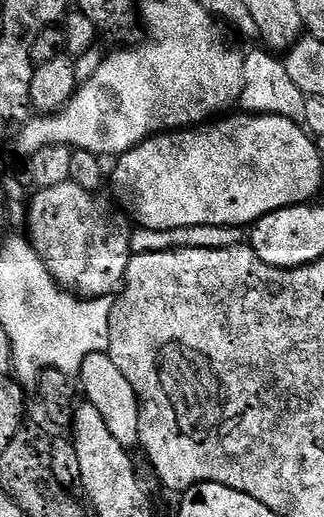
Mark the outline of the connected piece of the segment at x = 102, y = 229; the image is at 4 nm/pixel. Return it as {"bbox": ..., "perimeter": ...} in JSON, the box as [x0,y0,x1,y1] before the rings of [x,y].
{"bbox":[26,180,132,298],"perimeter":[[[70,180],[60,183],[56,187],[48,187],[47,189],[38,189],[33,194],[34,198],[30,201],[30,210],[26,213],[26,229],[28,234],[28,240],[31,248],[34,249],[36,255],[44,262],[48,267],[48,271],[51,275],[58,280],[59,285],[63,289],[84,298],[92,297],[110,297],[121,286],[122,282],[126,280],[126,272],[128,271],[128,263],[132,256],[132,250],[130,247],[130,234],[132,232],[131,222],[128,220],[125,212],[117,204],[108,202],[102,198],[102,195],[95,195],[84,191],[84,187],[76,187],[76,183],[72,183]]]}

